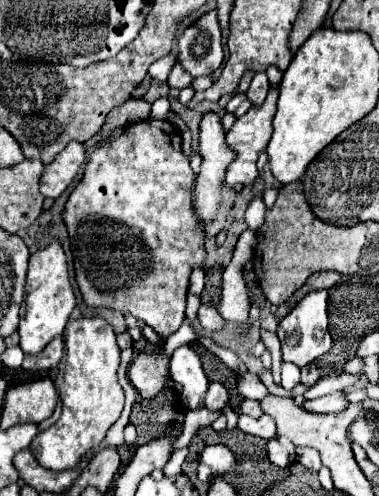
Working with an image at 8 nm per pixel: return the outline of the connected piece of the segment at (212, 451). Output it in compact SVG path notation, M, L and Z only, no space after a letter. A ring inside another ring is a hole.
M223 445L205 446L199 454L199 462L211 468L213 476L223 476L235 470L237 466L237 458L235 454Z

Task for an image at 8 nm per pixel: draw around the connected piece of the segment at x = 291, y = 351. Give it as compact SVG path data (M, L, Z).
M315 290L309 292L303 300L299 300L295 308L291 308L291 312L281 318L277 334L283 348L283 360L303 368L331 348L331 334L327 326L327 304L329 304L329 290Z

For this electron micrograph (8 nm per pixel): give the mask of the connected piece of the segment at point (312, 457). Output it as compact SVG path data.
M297 448L297 462L301 462L309 470L319 470L321 468L319 452L313 450L313 448Z

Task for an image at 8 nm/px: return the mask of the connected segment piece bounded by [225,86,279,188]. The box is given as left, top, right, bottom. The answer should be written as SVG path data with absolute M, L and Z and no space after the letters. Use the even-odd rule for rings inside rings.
M271 86L269 94L265 98L263 104L253 106L245 116L237 118L237 122L233 124L233 128L227 132L227 142L231 144L231 148L237 150L237 160L231 164L231 168L227 170L227 178L225 184L233 186L233 188L243 188L247 184L253 184L257 178L257 160L259 154L265 152L269 138L271 138L271 120L275 116L275 108L277 108L277 98L279 98L279 88Z

